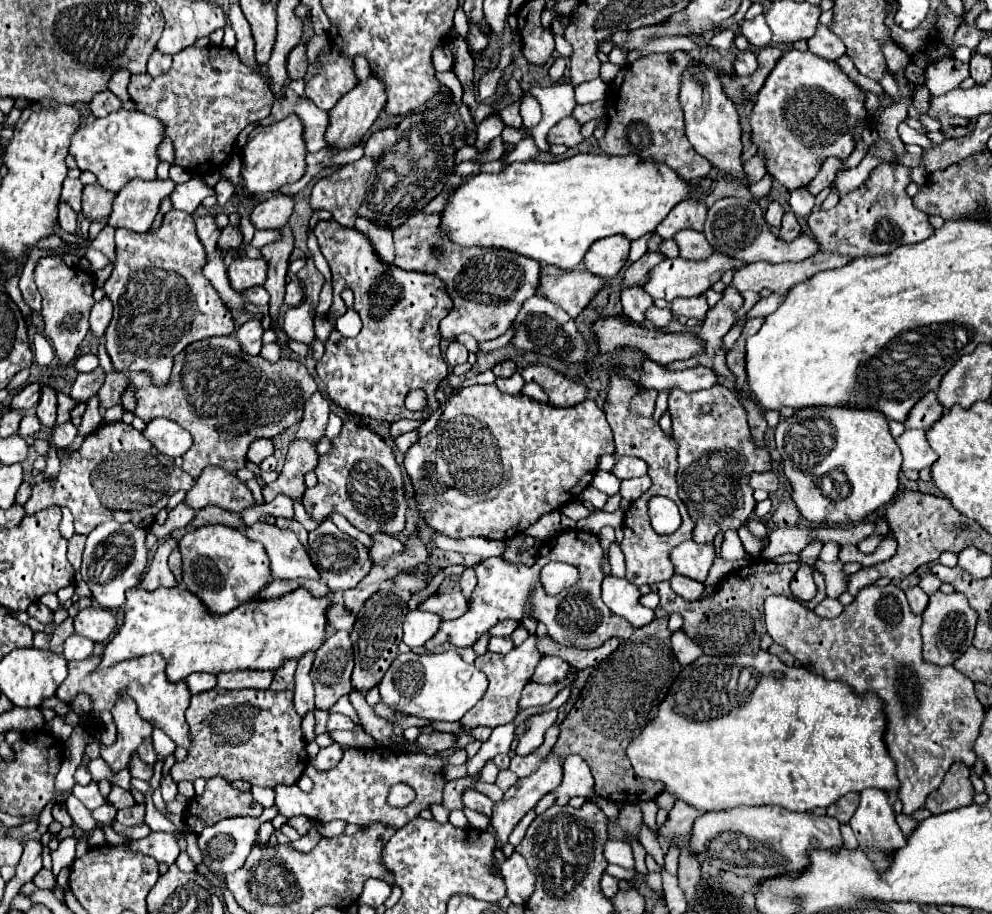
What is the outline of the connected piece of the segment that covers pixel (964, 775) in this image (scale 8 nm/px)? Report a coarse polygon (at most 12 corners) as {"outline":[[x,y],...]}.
{"outline":[[954,762],[924,806],[944,814],[972,804],[968,766]]}

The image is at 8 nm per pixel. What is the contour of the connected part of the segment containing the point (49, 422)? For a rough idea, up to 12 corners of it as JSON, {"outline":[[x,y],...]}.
{"outline":[[44,386],[36,416],[44,428],[56,424],[56,392]]}

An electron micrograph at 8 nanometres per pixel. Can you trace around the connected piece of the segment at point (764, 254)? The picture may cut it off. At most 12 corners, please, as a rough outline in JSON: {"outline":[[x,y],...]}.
{"outline":[[722,198],[704,236],[732,258],[800,262],[820,244],[800,234],[774,236],[762,208]]}

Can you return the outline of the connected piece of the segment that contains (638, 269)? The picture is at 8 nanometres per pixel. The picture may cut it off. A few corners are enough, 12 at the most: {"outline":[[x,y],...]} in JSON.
{"outline":[[646,252],[630,264],[624,274],[624,288],[648,282],[650,270],[664,260],[660,252]]}

